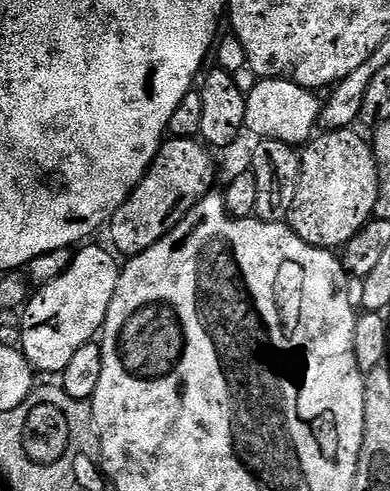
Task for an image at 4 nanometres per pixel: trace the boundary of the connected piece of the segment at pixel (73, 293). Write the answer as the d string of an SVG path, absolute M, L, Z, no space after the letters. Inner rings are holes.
M87 246L80 248L85 250L77 249L66 272L39 287L23 307L18 346L33 371L63 375L74 352L93 341L104 329L106 312L110 300L114 300L114 288L118 288L122 266L111 249Z

